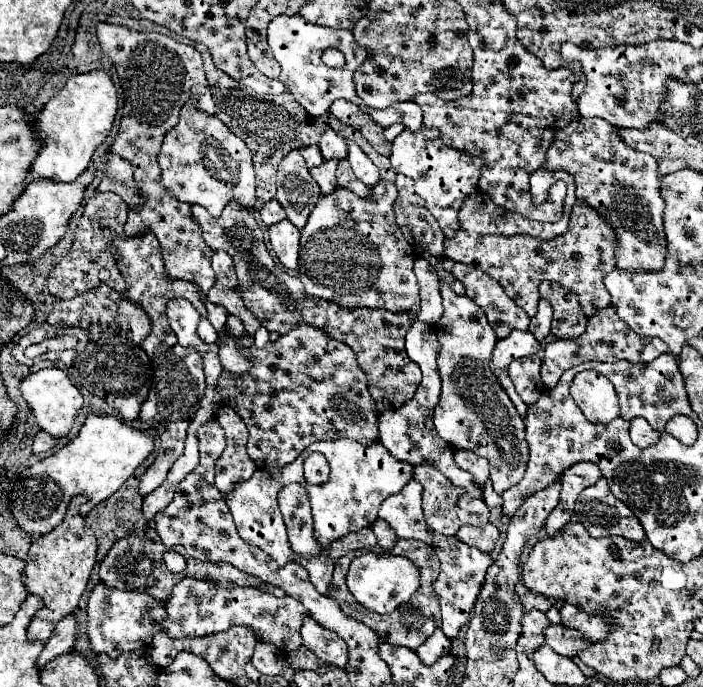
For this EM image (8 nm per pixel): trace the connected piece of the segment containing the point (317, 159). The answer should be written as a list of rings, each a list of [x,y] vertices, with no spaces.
[[[317,145],[303,147],[303,149],[301,149],[301,155],[303,155],[303,159],[305,159],[307,169],[313,169],[313,167],[317,167],[317,165],[323,163],[323,155],[319,153],[319,147],[317,147]]]

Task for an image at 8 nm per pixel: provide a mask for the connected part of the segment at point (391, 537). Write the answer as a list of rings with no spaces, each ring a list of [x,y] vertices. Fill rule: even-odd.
[[[377,519],[375,523],[373,523],[373,533],[377,535],[377,541],[379,541],[379,545],[383,547],[383,549],[391,549],[395,543],[397,543],[397,535],[393,533],[393,529],[383,521],[383,519]]]

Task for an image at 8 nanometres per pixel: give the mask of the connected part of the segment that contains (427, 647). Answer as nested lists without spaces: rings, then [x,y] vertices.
[[[437,627],[435,633],[415,649],[415,653],[419,655],[419,659],[425,663],[425,665],[431,665],[435,663],[439,657],[443,657],[451,647],[451,641],[449,637],[445,637],[445,633],[441,633],[441,629]]]

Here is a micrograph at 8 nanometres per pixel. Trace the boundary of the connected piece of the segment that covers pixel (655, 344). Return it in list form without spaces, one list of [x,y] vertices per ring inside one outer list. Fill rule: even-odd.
[[[609,305],[601,311],[597,311],[593,317],[589,317],[587,321],[587,329],[585,333],[581,333],[581,337],[575,337],[573,341],[549,341],[545,345],[545,353],[543,353],[543,361],[541,365],[541,379],[547,390],[553,389],[559,381],[559,377],[563,375],[563,371],[585,363],[585,361],[609,361],[615,363],[619,359],[625,359],[629,363],[649,363],[653,359],[657,359],[659,355],[667,353],[667,345],[657,339],[657,337],[641,337],[637,333],[633,333],[633,329],[629,329],[625,325],[625,321],[621,317],[617,317],[615,309]]]

